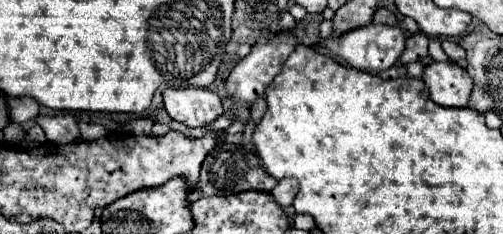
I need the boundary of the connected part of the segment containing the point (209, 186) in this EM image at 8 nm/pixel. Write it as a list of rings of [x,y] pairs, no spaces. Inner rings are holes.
[[[222,141],[206,155],[206,159],[202,163],[200,179],[194,187],[194,191],[188,195],[188,203],[198,201],[200,197],[222,195],[222,193],[240,193],[240,191],[248,191],[248,189],[262,189],[262,191],[270,193],[276,183],[278,181],[266,173],[266,169],[262,167],[256,153],[244,153],[236,145]]]

